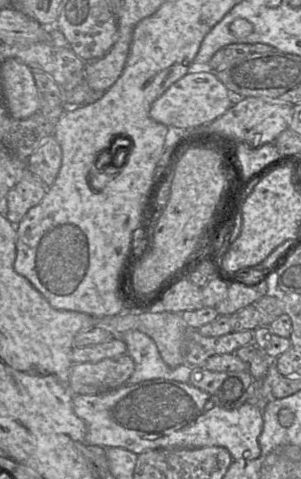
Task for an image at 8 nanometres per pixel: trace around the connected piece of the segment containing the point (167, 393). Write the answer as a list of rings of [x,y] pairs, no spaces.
[[[152,379],[134,385],[125,384],[116,390],[98,395],[76,394],[73,397],[75,414],[86,424],[86,441],[101,447],[121,447],[137,455],[148,449],[185,448],[210,446],[226,448],[233,460],[257,459],[261,454],[258,438],[263,429],[262,406],[245,402],[236,409],[216,405],[211,395],[189,383],[168,379]]]

